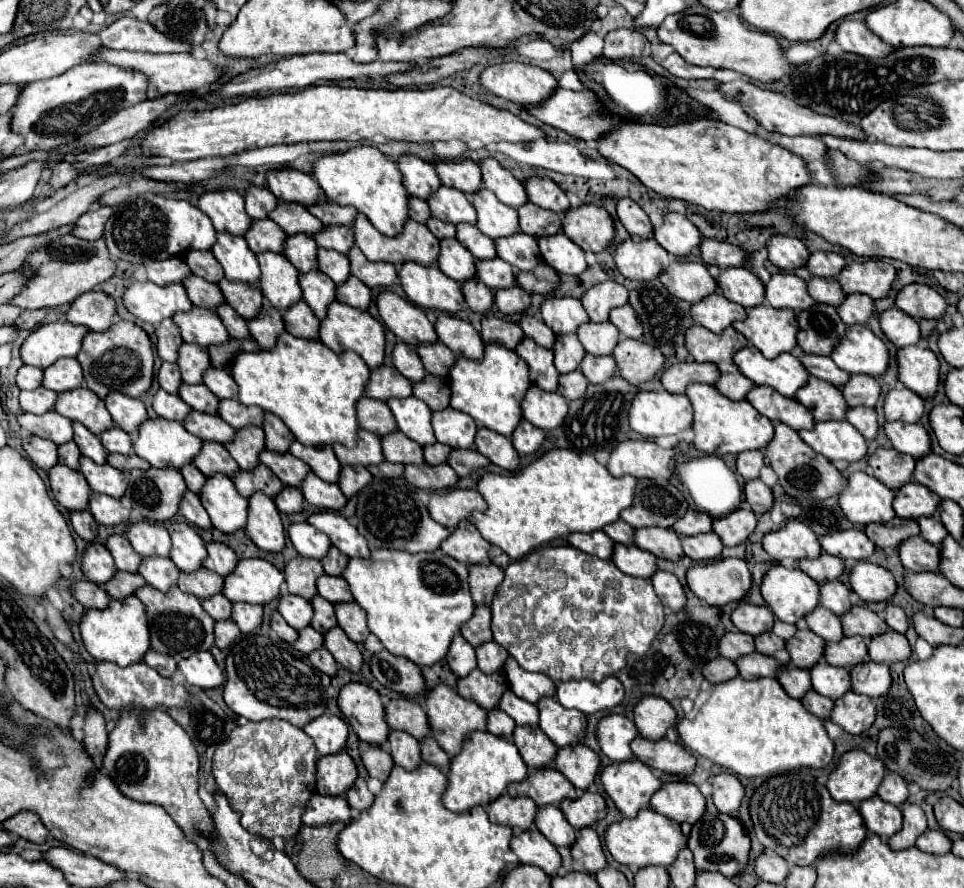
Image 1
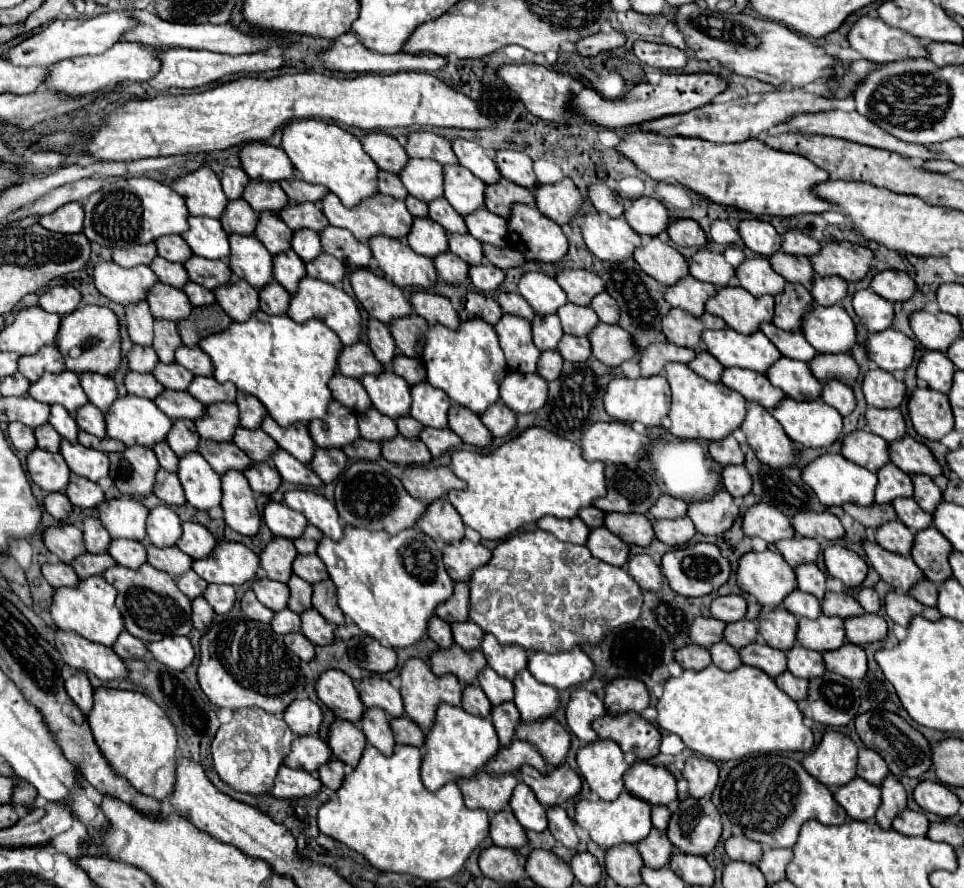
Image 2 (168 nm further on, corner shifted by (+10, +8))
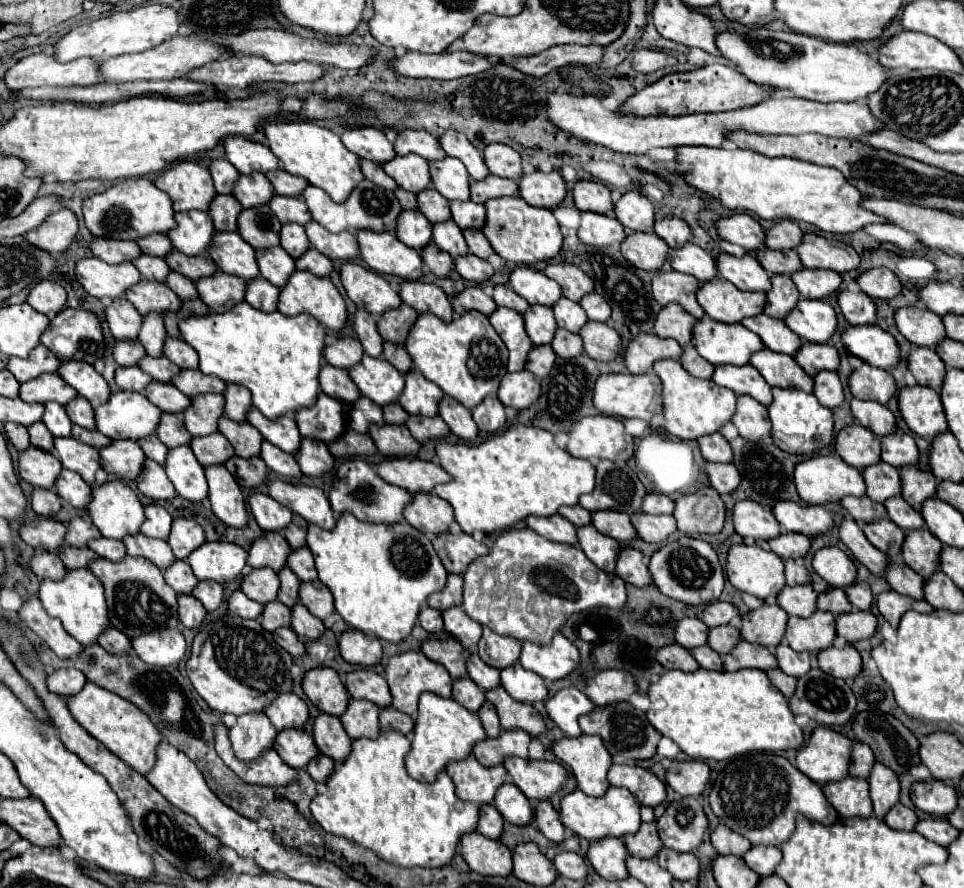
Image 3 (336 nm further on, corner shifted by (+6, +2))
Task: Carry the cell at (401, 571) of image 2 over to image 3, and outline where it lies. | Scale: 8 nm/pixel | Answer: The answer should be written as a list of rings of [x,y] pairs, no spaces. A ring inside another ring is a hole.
[[[345,513],[339,517],[333,531],[325,531],[317,525],[309,525],[307,547],[315,557],[319,581],[331,589],[335,597],[335,609],[345,619],[345,623],[389,643],[401,643],[405,637],[411,635],[419,619],[419,611],[427,603],[429,595],[443,591],[447,583],[447,571],[441,559],[437,557],[431,539],[425,533],[411,527],[407,521],[393,523],[393,525],[361,523],[353,519],[353,515]]]

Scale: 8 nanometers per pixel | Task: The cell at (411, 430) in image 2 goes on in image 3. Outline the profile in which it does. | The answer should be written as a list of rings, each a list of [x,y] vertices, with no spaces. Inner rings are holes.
[[[391,403],[389,407],[383,407],[383,415],[385,415],[385,421],[391,425],[405,425],[409,417],[399,403]]]

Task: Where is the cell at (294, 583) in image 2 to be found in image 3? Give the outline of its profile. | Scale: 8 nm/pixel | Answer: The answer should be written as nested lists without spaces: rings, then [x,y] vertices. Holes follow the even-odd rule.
[[[285,567],[279,573],[279,579],[281,579],[281,589],[279,589],[277,599],[291,609],[295,603],[299,603],[299,585],[301,585],[301,581],[297,579],[297,575],[289,567]]]

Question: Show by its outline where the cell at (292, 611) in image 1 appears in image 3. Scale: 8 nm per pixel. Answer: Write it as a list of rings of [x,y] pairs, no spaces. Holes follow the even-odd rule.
[[[269,567],[253,569],[247,577],[243,577],[243,583],[241,583],[241,591],[249,599],[253,599],[261,605],[275,601],[279,587],[281,587],[281,583],[277,579],[277,573],[269,571]]]

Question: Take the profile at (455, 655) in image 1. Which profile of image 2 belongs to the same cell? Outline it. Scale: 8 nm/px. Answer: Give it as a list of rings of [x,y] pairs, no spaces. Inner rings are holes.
[[[433,615],[427,623],[427,635],[443,649],[447,645],[453,645],[453,635],[451,635],[451,625],[447,621],[441,621],[437,615]]]

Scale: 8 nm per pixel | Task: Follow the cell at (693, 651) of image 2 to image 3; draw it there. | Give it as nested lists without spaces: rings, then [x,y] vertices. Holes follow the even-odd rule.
[[[667,645],[657,651],[657,661],[665,669],[681,669],[681,671],[697,671],[697,661],[693,659],[689,649],[683,649],[681,645]]]

